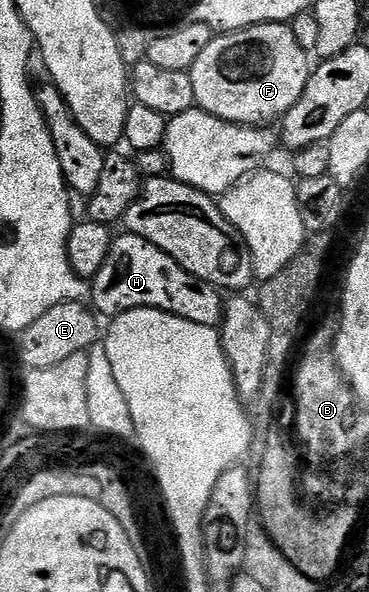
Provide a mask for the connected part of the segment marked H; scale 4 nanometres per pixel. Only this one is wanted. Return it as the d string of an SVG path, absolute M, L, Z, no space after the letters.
M127 231L121 234L113 240L102 271L90 281L90 301L97 314L105 313L105 318L111 319L131 309L160 309L199 325L216 327L223 322L226 301L221 290L190 275L154 243Z

